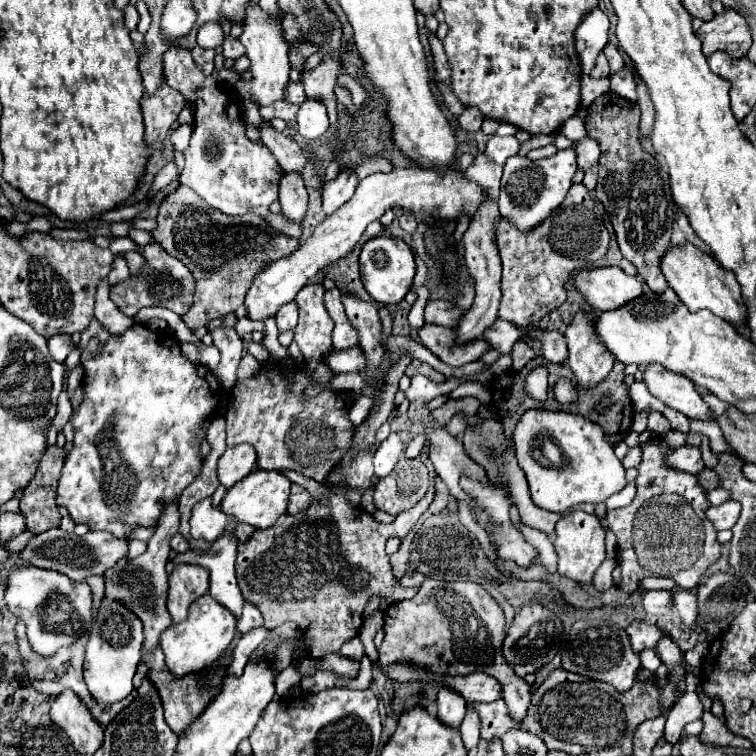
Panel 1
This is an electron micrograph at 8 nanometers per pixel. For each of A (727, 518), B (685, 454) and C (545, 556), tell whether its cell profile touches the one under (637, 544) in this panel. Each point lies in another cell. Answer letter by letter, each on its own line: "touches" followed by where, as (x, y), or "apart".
A: touches (708, 519)
B: touches (675, 468)
C: apart

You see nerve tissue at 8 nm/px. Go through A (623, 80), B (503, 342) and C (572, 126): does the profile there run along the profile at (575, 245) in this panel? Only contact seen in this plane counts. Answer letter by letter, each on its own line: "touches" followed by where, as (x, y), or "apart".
A: apart
B: touches (508, 321)
C: apart

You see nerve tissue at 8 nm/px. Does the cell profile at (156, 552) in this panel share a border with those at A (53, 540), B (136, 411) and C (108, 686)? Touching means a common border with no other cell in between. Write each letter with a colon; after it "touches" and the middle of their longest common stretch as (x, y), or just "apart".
A: touches (115, 564)
B: touches (164, 509)
C: touches (132, 612)

